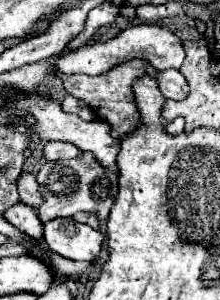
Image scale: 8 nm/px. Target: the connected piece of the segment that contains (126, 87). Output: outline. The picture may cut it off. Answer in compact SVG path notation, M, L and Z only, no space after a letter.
M130 59L124 61L116 67L112 67L110 71L96 75L96 77L88 77L88 75L64 75L58 71L58 79L62 79L64 89L82 99L102 121L106 121L112 127L112 133L116 137L124 137L130 131L134 131L138 127L138 111L136 111L136 103L134 103L134 93L132 93L132 81L146 75L146 67L140 67L140 59Z

